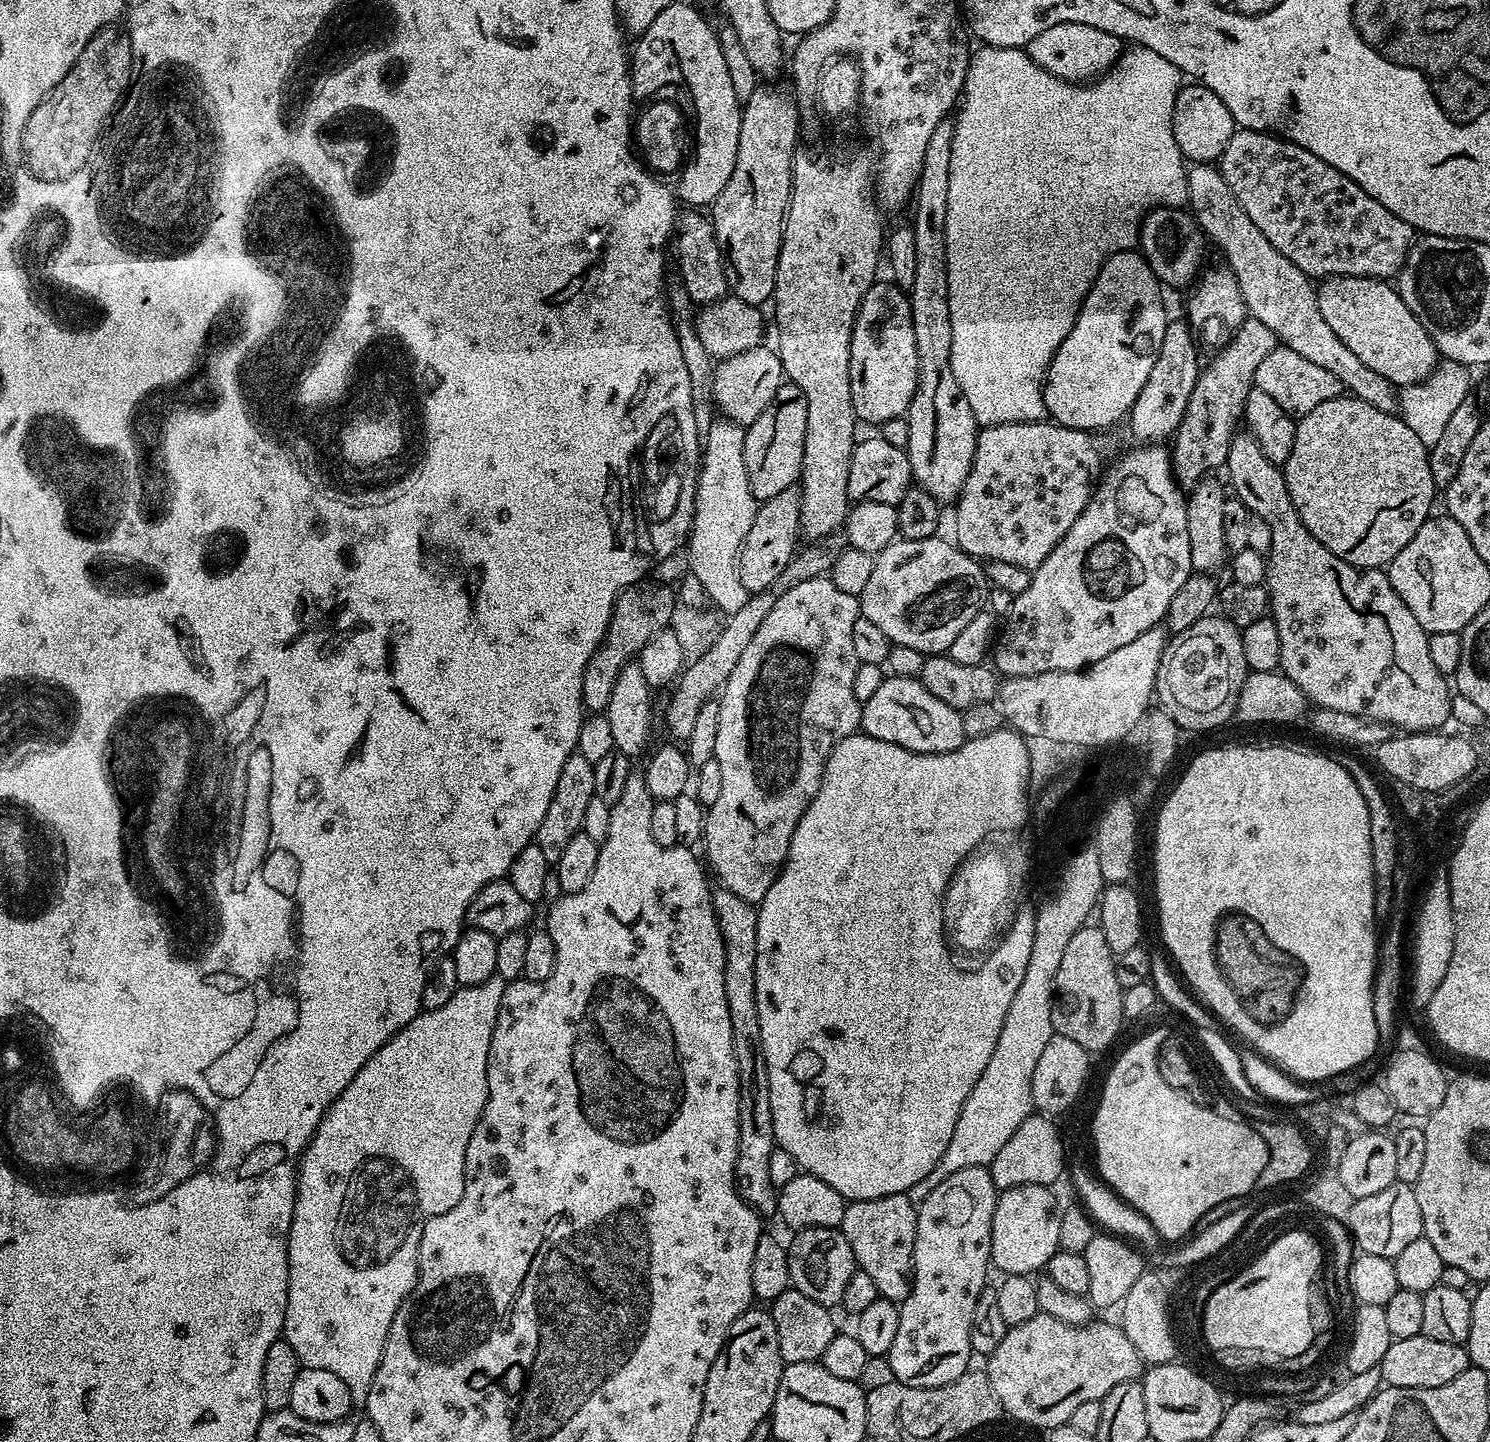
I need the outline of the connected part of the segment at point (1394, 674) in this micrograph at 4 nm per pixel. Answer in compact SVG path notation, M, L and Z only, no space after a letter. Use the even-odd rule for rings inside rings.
M1250 434L1233 436L1227 472L1227 483L1230 488L1232 483L1235 499L1243 502L1252 515L1262 518L1262 522L1270 526L1266 587L1270 615L1278 626L1281 642L1279 671L1290 678L1290 682L1302 690L1305 701L1315 707L1367 716L1369 720L1391 724L1393 729L1404 734L1443 729L1452 715L1453 693L1449 681L1438 674L1430 658L1429 633L1424 631L1418 618L1410 614L1410 606L1398 598L1394 586L1390 586L1387 571L1358 569L1330 554L1330 550L1326 550L1326 546L1322 546L1322 542L1306 530L1302 518L1298 518L1298 510L1294 510L1294 502L1290 502L1290 490L1286 490L1283 471L1270 462L1266 454L1262 454L1262 446L1258 446Z

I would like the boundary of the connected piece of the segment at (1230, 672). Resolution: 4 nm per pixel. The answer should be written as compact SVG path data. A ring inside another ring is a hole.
M1222 614L1203 616L1194 626L1175 633L1165 643L1160 659L1160 669L1156 675L1155 699L1160 700L1159 707L1175 722L1176 727L1188 732L1208 732L1211 728L1220 728L1236 715L1238 694L1248 677L1246 654L1242 650L1241 629L1227 620Z

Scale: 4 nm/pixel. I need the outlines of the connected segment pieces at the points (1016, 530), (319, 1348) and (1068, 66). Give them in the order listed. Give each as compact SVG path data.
M1047 419L981 427L976 438L970 474L954 501L956 547L981 562L1014 562L1014 566L1029 570L1046 562L1054 546L1066 538L1066 530L1078 522L1078 514L1086 510L1094 485L1102 475L1100 444L1096 438L1093 433L1067 428Z
M497 975L491 976L484 984L475 984L469 988L461 986L457 988L454 998L446 1002L446 1006L438 1006L438 1010L429 1012L421 1011L406 1027L395 1032L369 1058L366 1066L362 1066L362 1070L354 1074L350 1086L346 1086L342 1094L338 1094L336 1101L325 1112L323 1122L317 1126L308 1147L303 1149L301 1156L304 1157L301 1160L299 1157L294 1218L290 1222L288 1235L288 1301L282 1339L294 1346L294 1354L298 1354L303 1367L330 1370L330 1374L338 1374L338 1378L342 1378L342 1382L350 1386L353 1405L360 1406L367 1401L370 1382L380 1365L390 1322L394 1322L394 1314L416 1284L416 1263L425 1219L446 1214L446 1210L458 1206L458 1198L462 1198L466 1146L470 1146L474 1126L478 1126L480 1115L486 1106L490 1038L494 1034L505 987L506 981Z
M1056 23L1032 38L1025 52L1032 61L1056 77L1073 82L1086 82L1107 72L1123 49L1123 41L1116 35L1097 27L1087 26L1085 23Z

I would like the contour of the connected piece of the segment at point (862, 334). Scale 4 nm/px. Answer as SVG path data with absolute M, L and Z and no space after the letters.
M877 282L866 290L866 298L856 311L856 321L850 342L850 390L857 421L879 426L890 418L907 413L918 386L918 346L914 346L914 322L905 289L891 282Z

